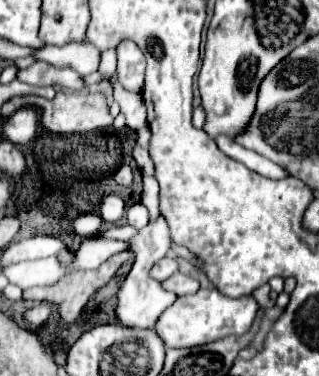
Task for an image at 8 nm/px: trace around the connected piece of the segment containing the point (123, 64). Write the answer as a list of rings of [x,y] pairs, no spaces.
[[[124,40],[118,46],[118,82],[126,90],[142,94],[144,72],[146,60],[142,56],[142,50],[132,40]]]

